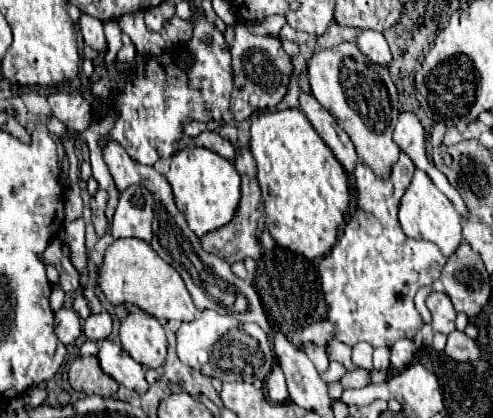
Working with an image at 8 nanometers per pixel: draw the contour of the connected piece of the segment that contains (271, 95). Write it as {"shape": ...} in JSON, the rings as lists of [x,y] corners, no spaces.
{"shape":[[[239,22],[235,24],[231,58],[233,58],[233,74],[235,74],[233,78],[235,88],[231,94],[231,112],[235,120],[243,122],[257,110],[273,110],[287,94],[289,80],[293,74],[291,56],[283,50],[281,40],[273,36],[255,36],[247,30],[243,22]]]}

